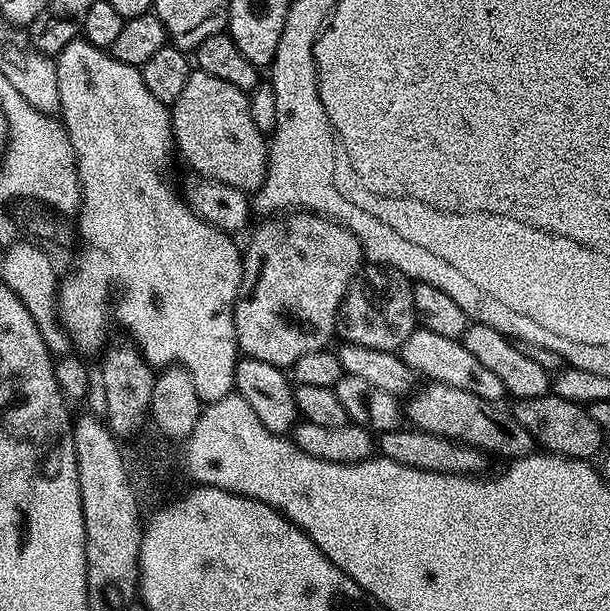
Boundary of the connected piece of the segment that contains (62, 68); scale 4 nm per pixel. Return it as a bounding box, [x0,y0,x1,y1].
[55,37,242,405]

